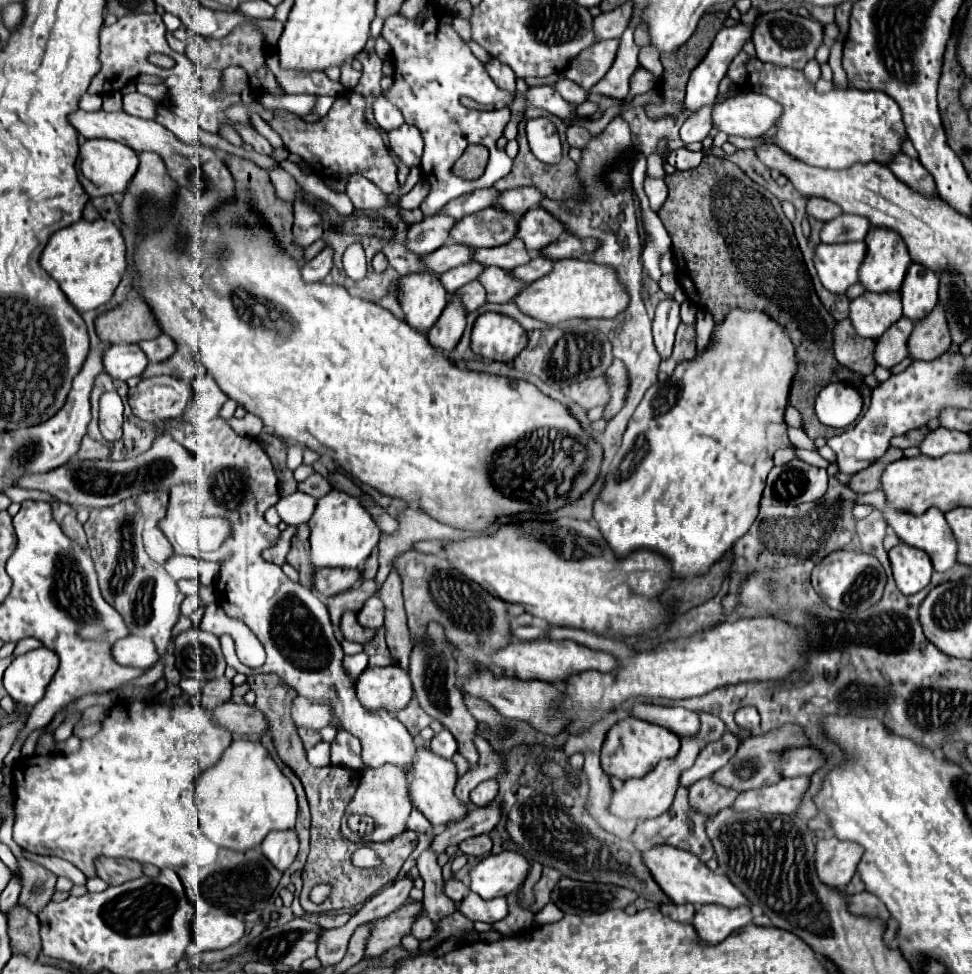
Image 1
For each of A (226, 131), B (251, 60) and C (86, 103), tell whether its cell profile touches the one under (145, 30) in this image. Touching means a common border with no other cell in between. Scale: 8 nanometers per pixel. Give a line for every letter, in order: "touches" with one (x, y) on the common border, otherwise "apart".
A: apart
B: touches (192, 60)
C: touches (94, 93)

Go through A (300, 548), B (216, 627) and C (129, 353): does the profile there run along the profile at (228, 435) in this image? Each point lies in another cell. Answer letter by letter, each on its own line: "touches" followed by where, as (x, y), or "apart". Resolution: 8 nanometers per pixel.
A: touches (303, 585)
B: touches (230, 616)
C: apart

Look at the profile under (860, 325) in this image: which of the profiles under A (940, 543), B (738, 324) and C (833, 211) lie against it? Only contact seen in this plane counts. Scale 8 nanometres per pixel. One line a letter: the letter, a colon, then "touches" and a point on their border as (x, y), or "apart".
A: apart
B: apart
C: apart

